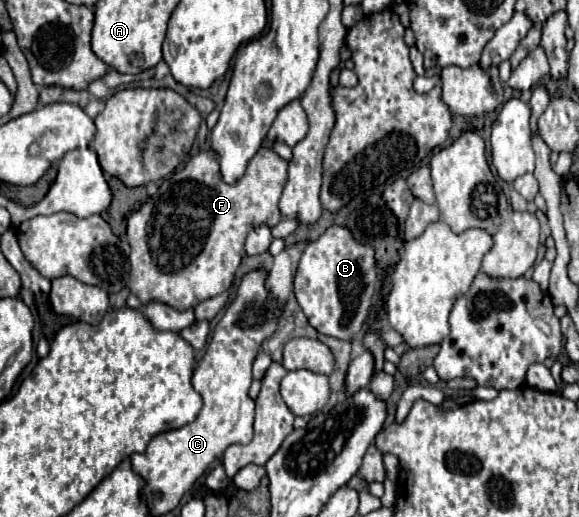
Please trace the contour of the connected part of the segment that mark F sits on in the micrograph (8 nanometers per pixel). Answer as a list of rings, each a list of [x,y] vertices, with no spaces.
[[[260,146],[260,150],[248,162],[244,176],[234,184],[222,182],[218,154],[214,150],[198,152],[194,158],[190,158],[190,162],[180,172],[168,176],[158,188],[158,192],[128,218],[126,238],[132,248],[130,252],[132,270],[128,280],[130,292],[142,304],[150,304],[156,300],[176,310],[188,310],[228,290],[232,286],[234,274],[242,258],[246,256],[244,240],[248,232],[258,224],[266,224],[272,228],[282,220],[278,210],[278,200],[282,196],[286,180],[288,180],[288,160],[280,158],[270,146]]]

